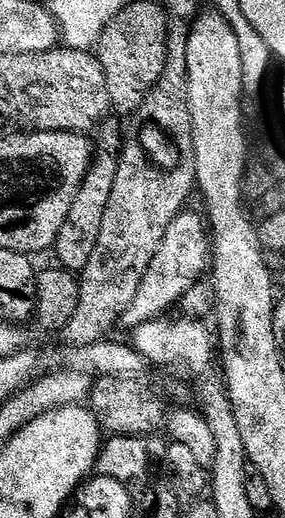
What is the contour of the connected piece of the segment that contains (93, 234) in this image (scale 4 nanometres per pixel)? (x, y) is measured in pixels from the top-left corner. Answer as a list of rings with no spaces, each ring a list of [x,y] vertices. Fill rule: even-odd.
[[[115,114],[105,116],[94,126],[90,135],[93,137],[97,148],[97,157],[91,163],[91,167],[82,188],[72,204],[70,213],[64,223],[55,244],[55,253],[59,253],[61,260],[71,271],[81,271],[88,262],[93,249],[96,246],[100,233],[103,232],[104,214],[107,213],[108,202],[111,201],[112,188],[118,176],[118,157],[124,138],[122,127],[123,119]]]

